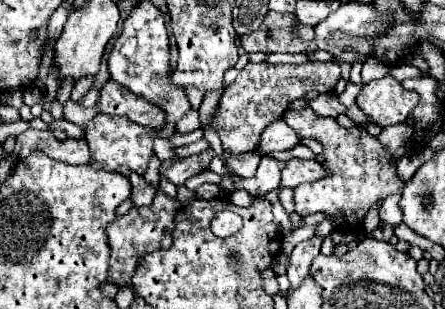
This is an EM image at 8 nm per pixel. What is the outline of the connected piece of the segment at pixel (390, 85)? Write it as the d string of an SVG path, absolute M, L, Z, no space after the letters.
M390 75L370 81L358 95L358 107L382 127L402 123L416 105L418 93L404 89L402 83Z

